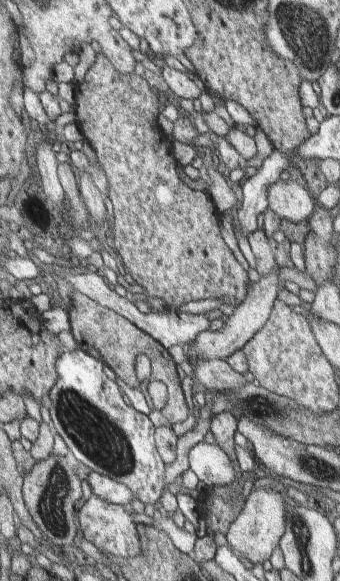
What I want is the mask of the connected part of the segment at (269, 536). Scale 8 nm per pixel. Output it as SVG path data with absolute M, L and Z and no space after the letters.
M265 488L253 489L239 517L231 524L227 540L238 556L248 565L265 563L267 559L271 559L273 551L280 547L283 536L286 535L286 525L293 508L293 503L279 492Z

